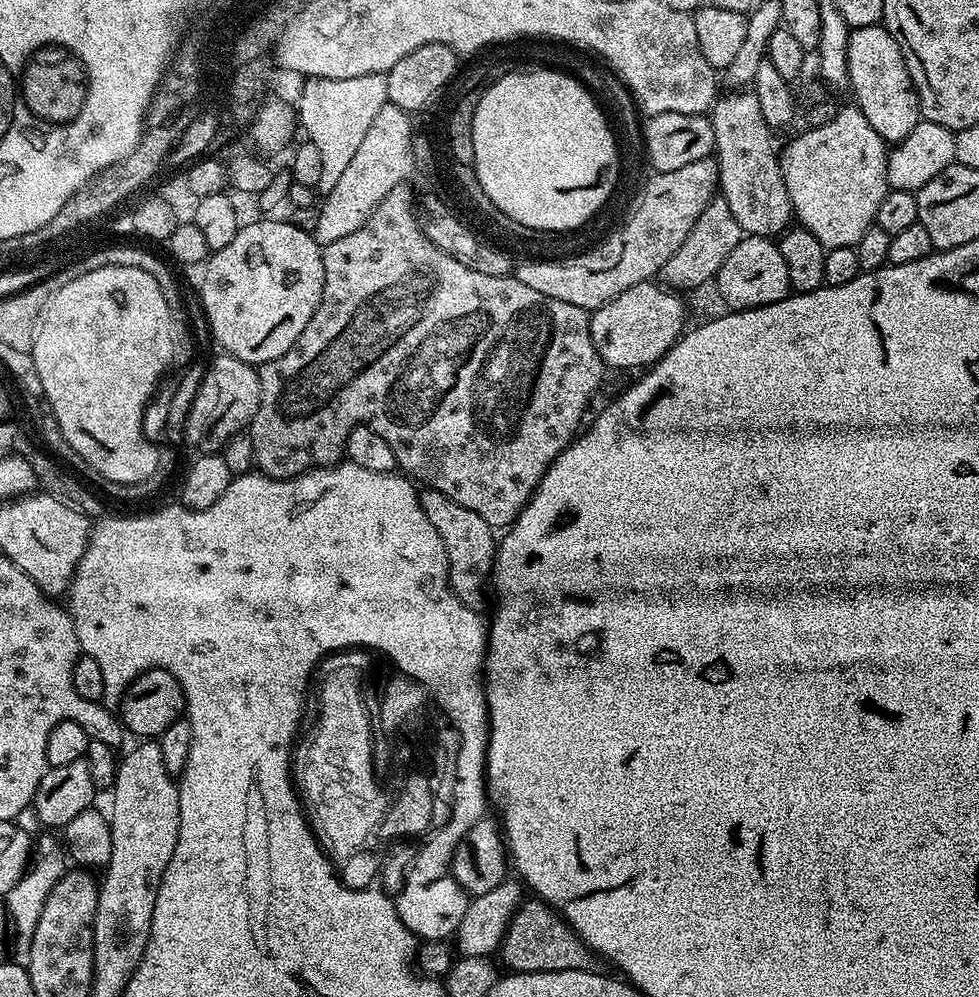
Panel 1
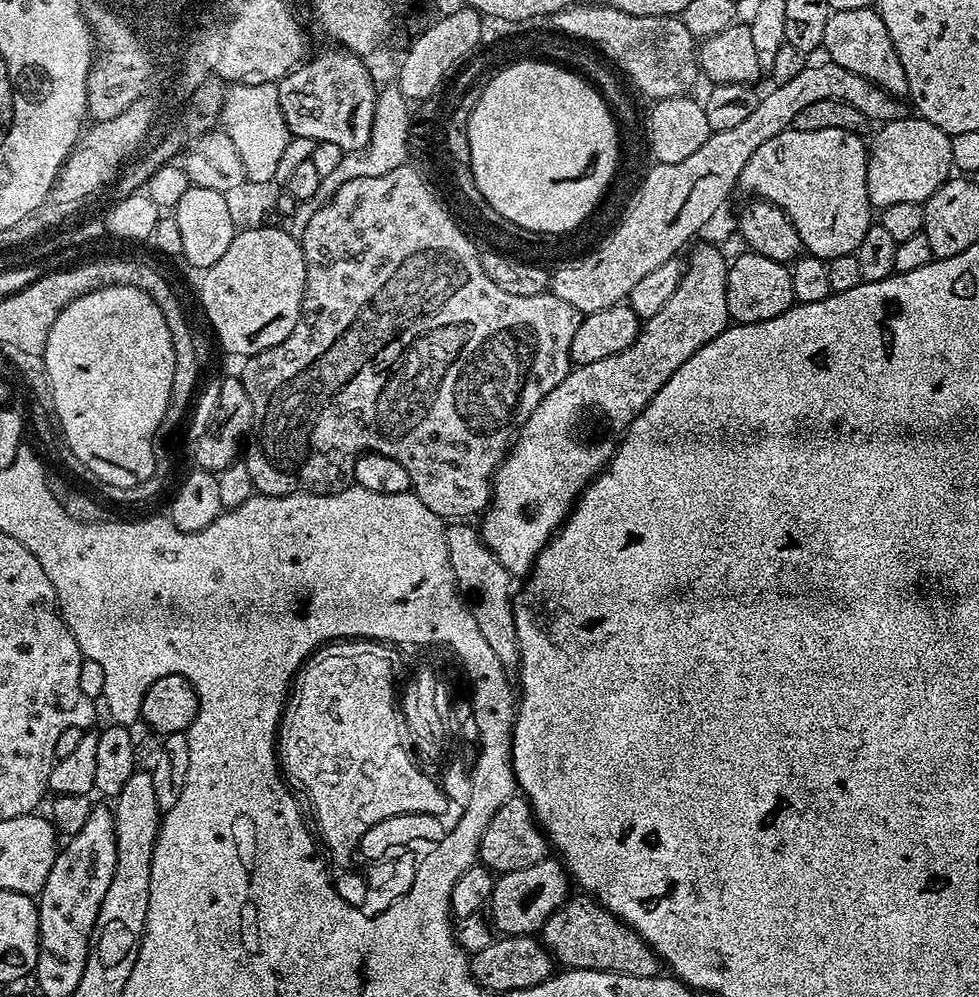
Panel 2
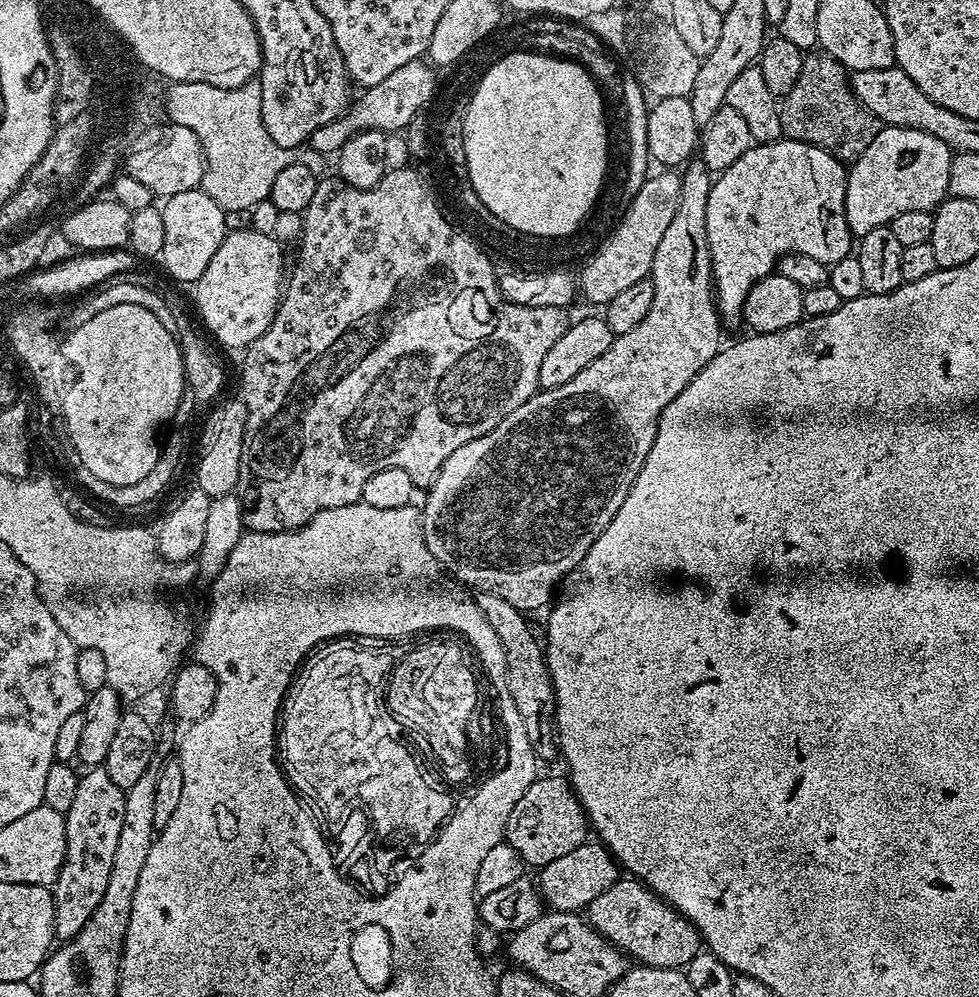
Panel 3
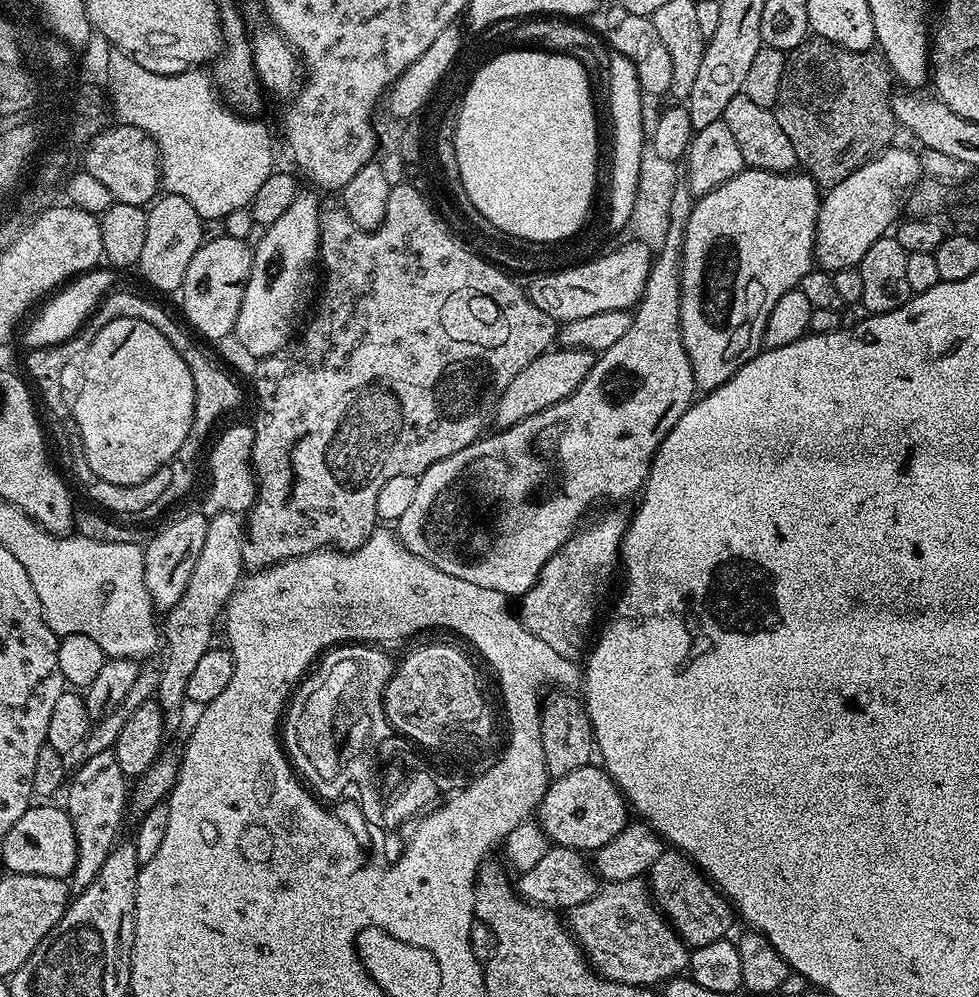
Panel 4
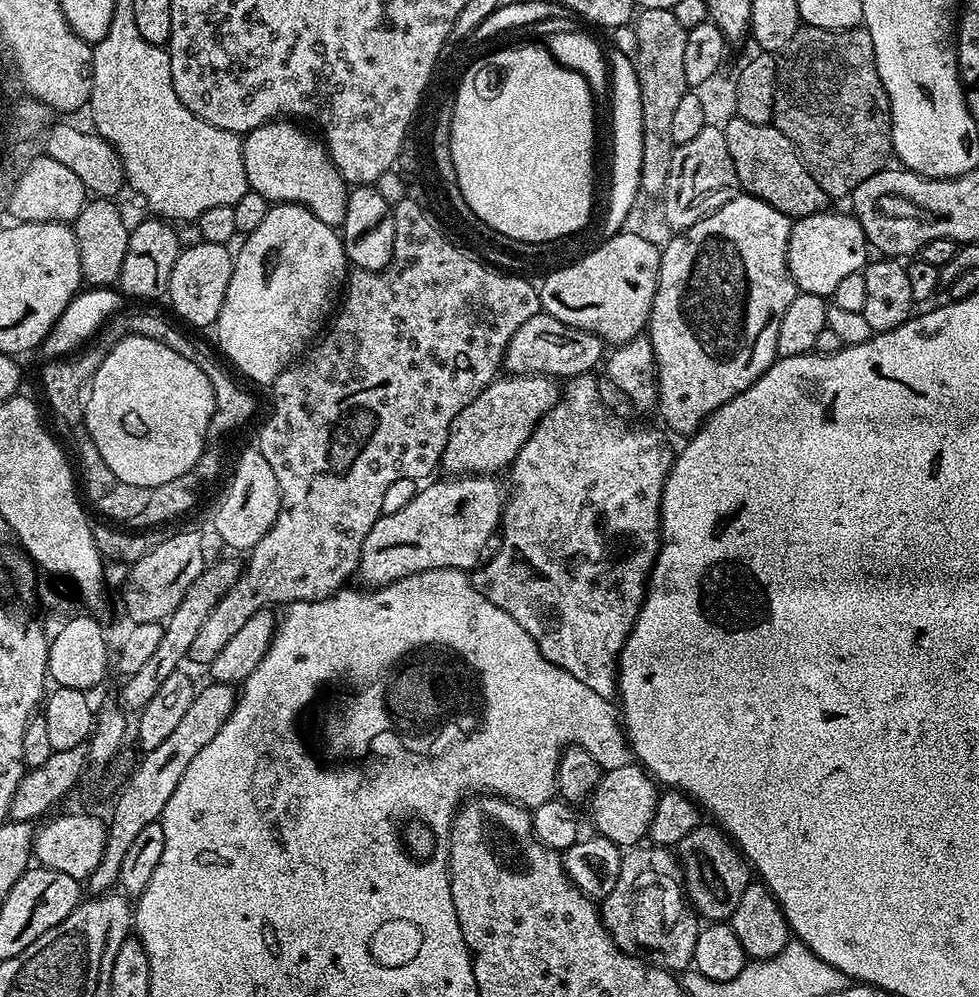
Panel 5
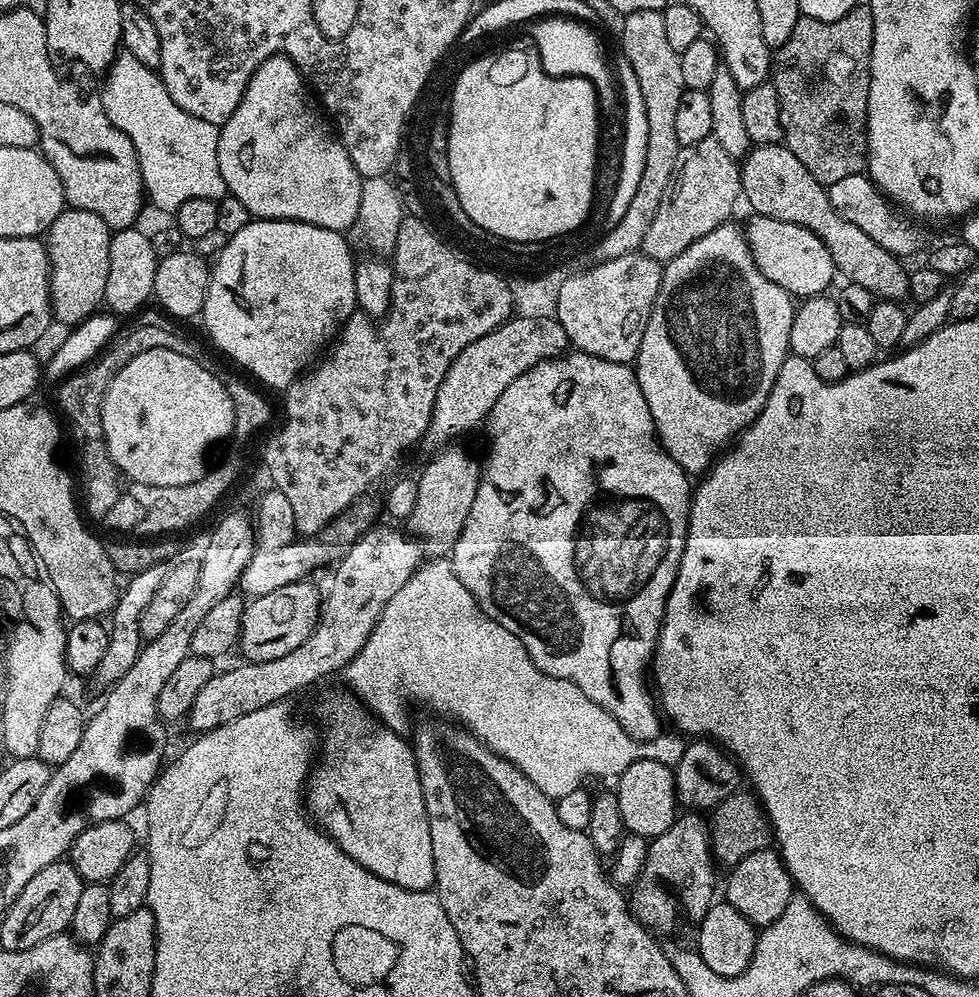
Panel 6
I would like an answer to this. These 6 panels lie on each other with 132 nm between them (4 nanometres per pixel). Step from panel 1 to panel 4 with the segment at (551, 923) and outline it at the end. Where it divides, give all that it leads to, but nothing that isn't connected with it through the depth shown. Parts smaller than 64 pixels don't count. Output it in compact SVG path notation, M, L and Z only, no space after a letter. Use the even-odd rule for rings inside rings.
M666 850L661 854L658 862L654 862L654 866L648 868L646 883L657 909L664 914L668 923L676 929L680 939L688 945L689 949L710 946L710 942L718 942L729 935L728 931L732 928L732 916L734 920L734 909L731 900L683 852Z

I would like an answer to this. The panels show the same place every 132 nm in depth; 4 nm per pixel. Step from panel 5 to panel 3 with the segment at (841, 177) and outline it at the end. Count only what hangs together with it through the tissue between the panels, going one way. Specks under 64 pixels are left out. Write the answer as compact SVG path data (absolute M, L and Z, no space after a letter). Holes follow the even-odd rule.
M812 50L805 55L802 62L802 74L798 74L798 82L794 82L794 90L782 98L780 104L780 130L787 139L801 140L807 144L818 146L845 162L856 160L874 142L882 125L878 117L870 114L866 106L854 94L849 69L840 64L833 56L823 50Z

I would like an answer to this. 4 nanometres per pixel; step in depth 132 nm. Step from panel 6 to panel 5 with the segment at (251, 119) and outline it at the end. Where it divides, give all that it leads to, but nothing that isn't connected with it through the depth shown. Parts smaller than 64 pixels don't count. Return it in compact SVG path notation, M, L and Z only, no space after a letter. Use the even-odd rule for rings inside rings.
M273 122L258 126L243 137L242 158L251 191L262 194L270 202L301 204L333 226L343 225L350 191L342 174L328 157L327 147L292 122Z

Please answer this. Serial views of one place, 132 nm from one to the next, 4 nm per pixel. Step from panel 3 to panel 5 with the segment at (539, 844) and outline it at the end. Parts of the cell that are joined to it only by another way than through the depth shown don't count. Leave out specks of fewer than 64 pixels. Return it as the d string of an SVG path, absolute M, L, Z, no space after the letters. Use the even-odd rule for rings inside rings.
M629 762L618 769L605 771L592 792L592 799L586 805L587 811L592 811L592 824L596 827L593 829L599 835L610 838L610 842L614 842L621 850L639 845L650 830L657 795L656 781L639 763Z

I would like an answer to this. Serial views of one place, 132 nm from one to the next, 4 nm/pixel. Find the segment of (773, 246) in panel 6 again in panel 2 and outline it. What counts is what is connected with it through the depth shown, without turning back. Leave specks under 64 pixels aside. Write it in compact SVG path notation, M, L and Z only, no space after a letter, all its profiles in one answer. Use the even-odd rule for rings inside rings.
M908 114L902 120L881 123L876 137L870 140L866 186L873 209L894 206L894 202L918 202L923 204L949 179L953 171L951 158L952 137L946 135L929 120Z

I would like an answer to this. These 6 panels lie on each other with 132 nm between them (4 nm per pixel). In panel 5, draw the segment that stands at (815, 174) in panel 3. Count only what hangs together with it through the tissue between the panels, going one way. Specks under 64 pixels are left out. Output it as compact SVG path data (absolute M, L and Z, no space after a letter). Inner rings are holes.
M738 194L726 206L711 212L702 222L694 222L685 232L675 233L667 245L662 248L660 254L660 273L656 279L656 293L654 294L654 306L648 319L646 335L652 341L656 350L658 361L658 413L676 432L691 434L712 415L713 412L730 402L740 392L745 392L768 367L775 364L778 357L778 322L782 322L782 314L786 314L786 306L794 302L797 294L797 286L788 269L788 239L793 221L786 214L774 210L766 202L747 194Z

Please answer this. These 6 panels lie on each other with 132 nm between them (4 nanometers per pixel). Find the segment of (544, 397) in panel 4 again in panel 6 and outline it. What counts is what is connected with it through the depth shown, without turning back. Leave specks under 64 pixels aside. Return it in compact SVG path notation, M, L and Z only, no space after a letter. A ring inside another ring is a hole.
M456 446L441 447L437 451L440 453L421 470L420 476L415 477L418 498L406 521L407 531L422 541L423 551L425 548L429 552L427 555L432 558L444 558L451 553L462 534L466 514L470 512L473 496L480 484L481 461L475 460L464 448L452 447Z

